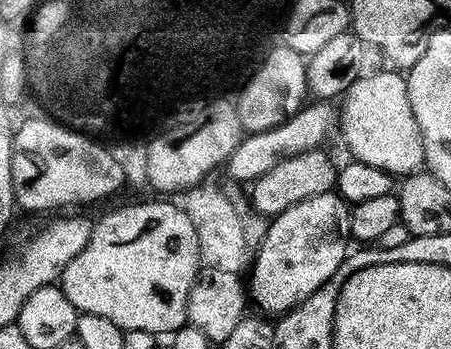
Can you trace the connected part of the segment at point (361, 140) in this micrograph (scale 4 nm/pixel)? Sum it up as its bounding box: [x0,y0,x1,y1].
[342,71,425,175]

